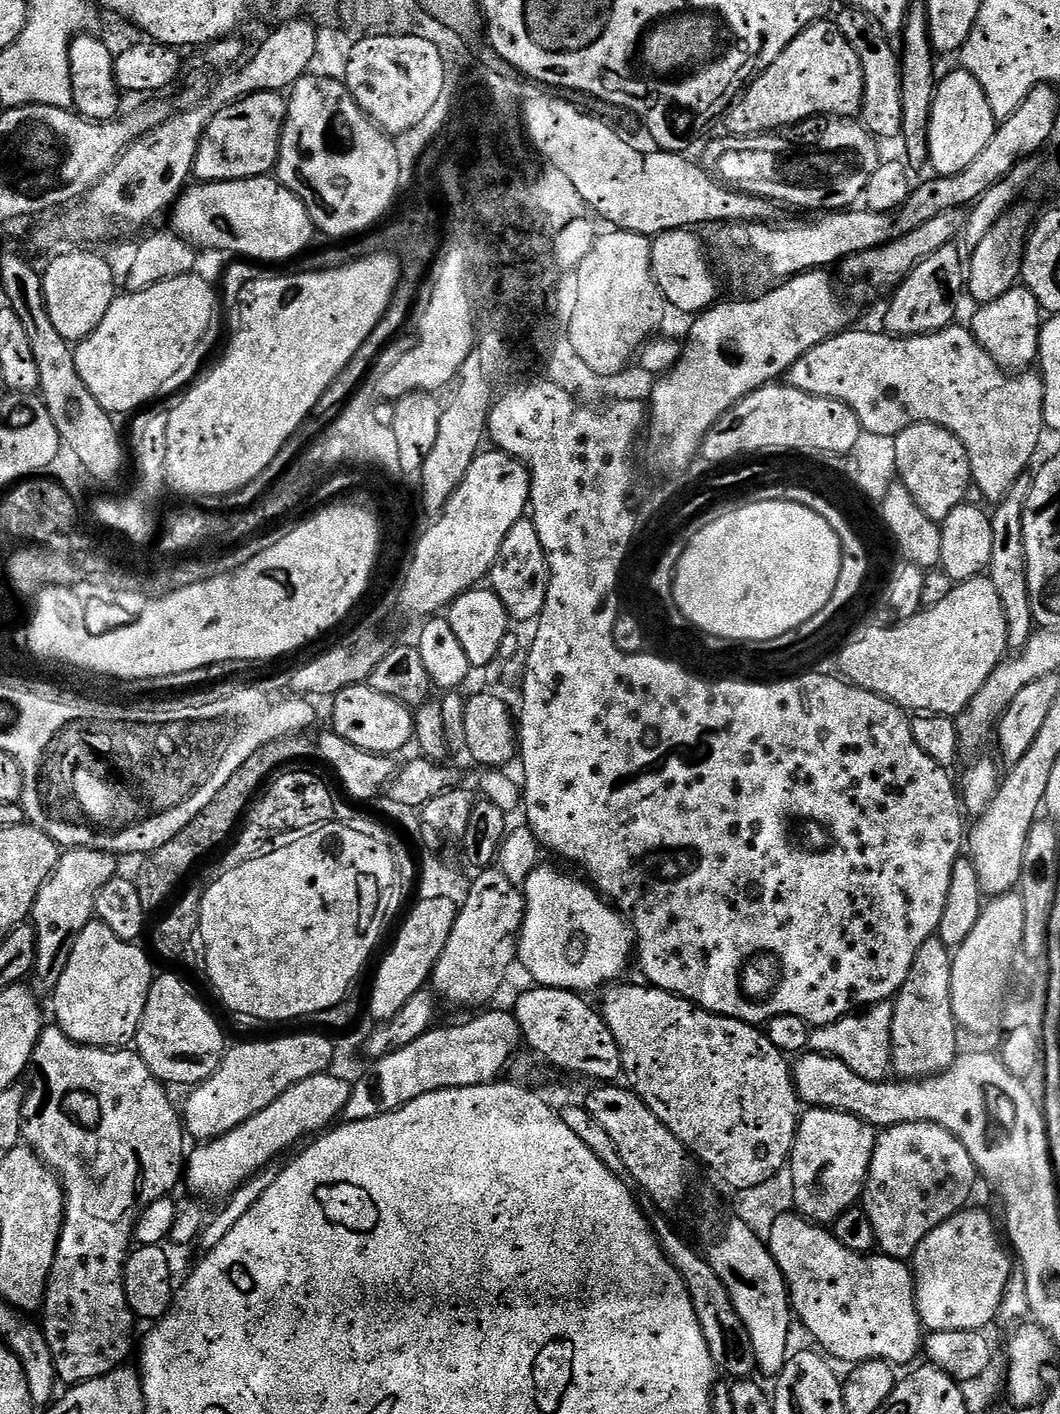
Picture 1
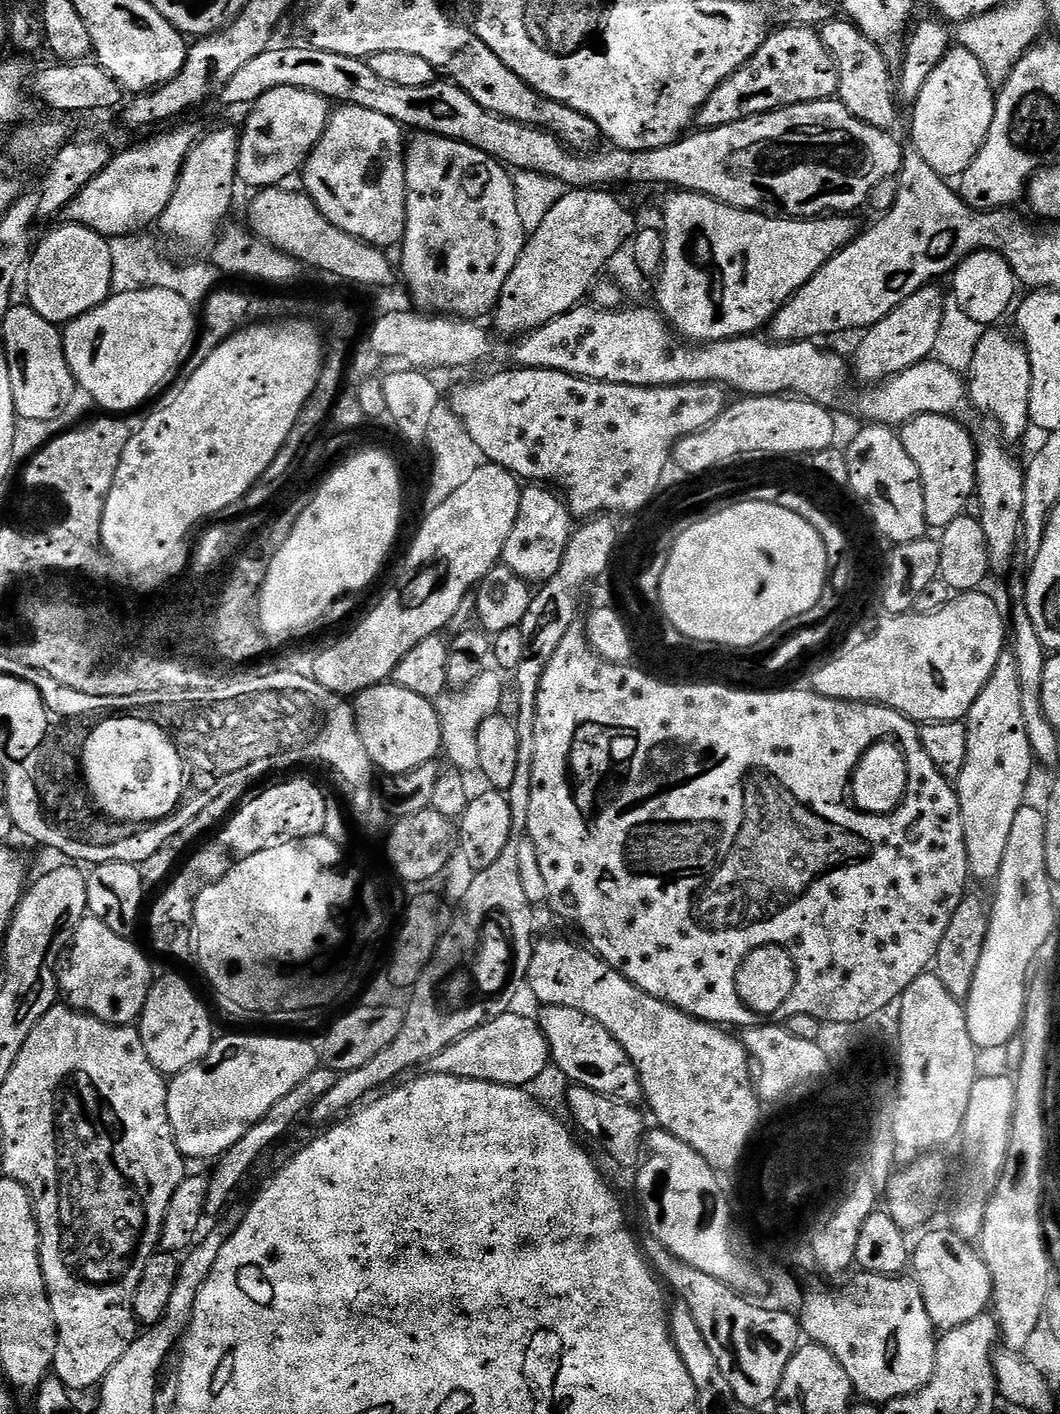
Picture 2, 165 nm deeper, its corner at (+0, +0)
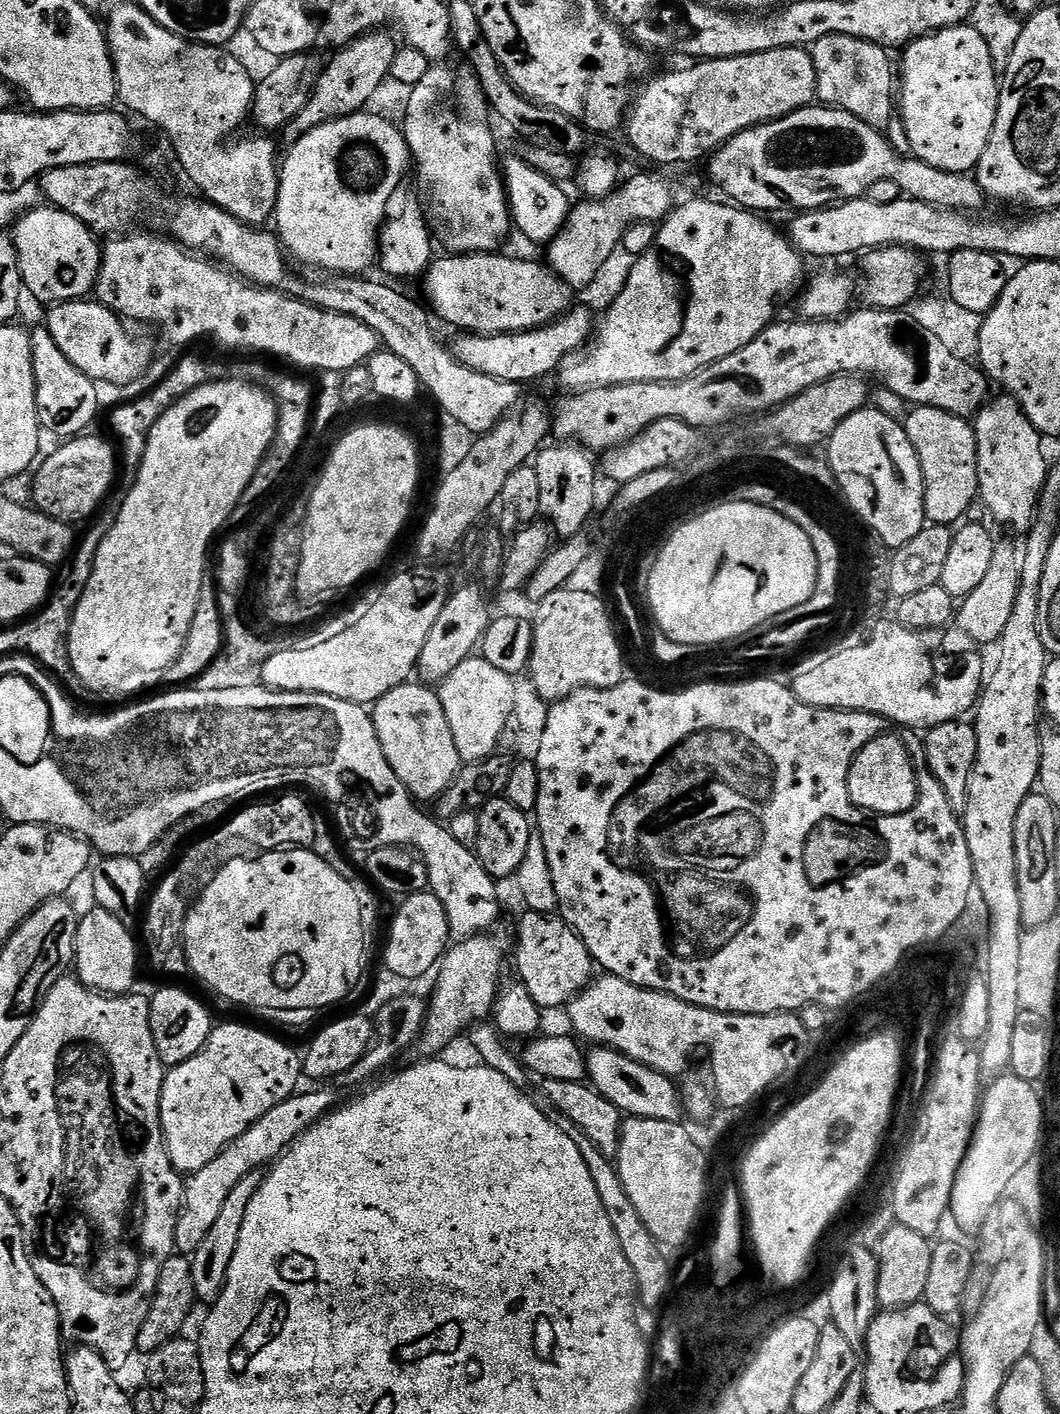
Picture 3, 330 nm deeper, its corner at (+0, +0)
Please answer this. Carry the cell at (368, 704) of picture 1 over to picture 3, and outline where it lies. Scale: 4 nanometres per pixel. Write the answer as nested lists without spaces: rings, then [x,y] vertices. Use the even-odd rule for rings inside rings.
[[[420,682],[399,684],[390,690],[390,694],[376,701],[371,713],[386,762],[390,762],[406,790],[420,802],[439,800],[440,795],[455,782],[462,767],[458,746],[454,746],[454,734],[450,734],[450,722],[446,722],[446,710],[442,710],[439,695]]]

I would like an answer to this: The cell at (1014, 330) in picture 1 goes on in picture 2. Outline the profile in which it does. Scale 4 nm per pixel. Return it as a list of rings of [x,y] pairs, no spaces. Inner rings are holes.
[[[989,327],[974,349],[973,360],[966,371],[968,400],[980,412],[996,420],[995,427],[1005,441],[1020,440],[1030,429],[1030,390],[1032,367],[1028,351],[1015,335],[1003,332],[1003,327]]]

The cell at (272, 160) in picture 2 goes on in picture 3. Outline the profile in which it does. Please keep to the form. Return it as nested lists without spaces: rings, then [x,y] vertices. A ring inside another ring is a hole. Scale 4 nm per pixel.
[[[377,30],[369,32],[345,44],[335,53],[332,61],[327,61],[326,67],[320,75],[320,80],[309,98],[308,105],[288,125],[286,132],[295,138],[311,128],[325,124],[328,120],[335,120],[337,116],[349,116],[355,112],[367,109],[368,104],[376,96],[376,91],[392,75],[392,67],[396,61],[398,40],[391,31]]]

